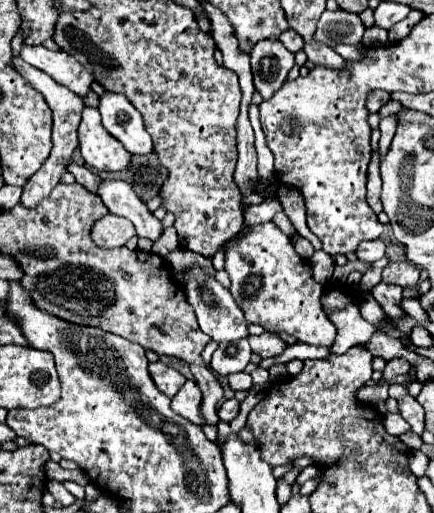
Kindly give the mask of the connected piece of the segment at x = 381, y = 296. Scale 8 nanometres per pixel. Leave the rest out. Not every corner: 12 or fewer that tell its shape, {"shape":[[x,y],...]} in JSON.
{"shape":[[380,281],[370,293],[386,315],[406,315],[398,307],[402,287]]}

